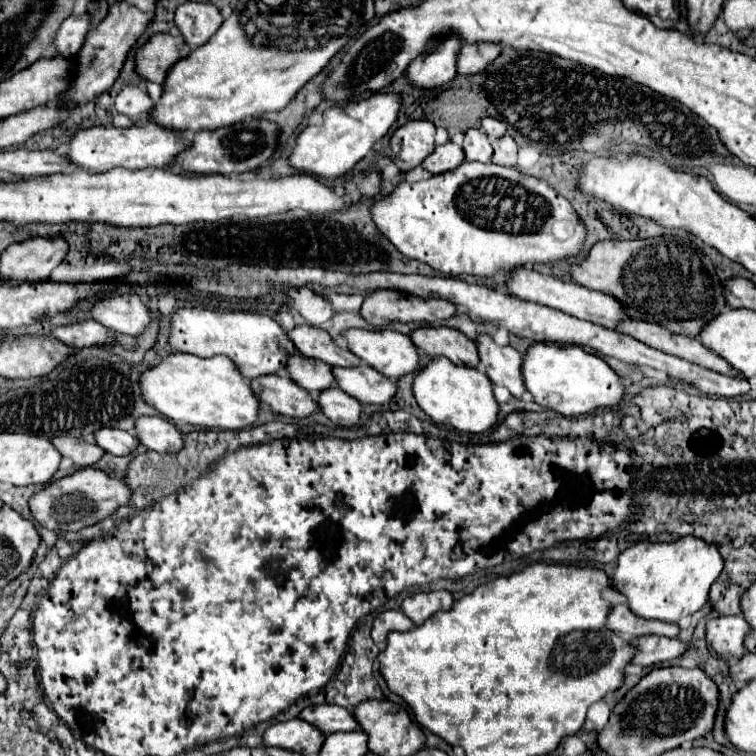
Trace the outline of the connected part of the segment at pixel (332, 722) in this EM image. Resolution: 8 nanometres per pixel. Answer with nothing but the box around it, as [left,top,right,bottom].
[299,704,359,736]

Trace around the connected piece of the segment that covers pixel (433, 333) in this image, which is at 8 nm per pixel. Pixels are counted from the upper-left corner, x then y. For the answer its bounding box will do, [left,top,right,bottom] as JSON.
[411,326,477,366]

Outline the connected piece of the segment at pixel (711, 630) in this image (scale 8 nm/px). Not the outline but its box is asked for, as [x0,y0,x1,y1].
[707,616,747,660]

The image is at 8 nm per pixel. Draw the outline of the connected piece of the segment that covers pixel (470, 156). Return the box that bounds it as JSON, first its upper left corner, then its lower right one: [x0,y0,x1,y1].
[463,128,493,162]

